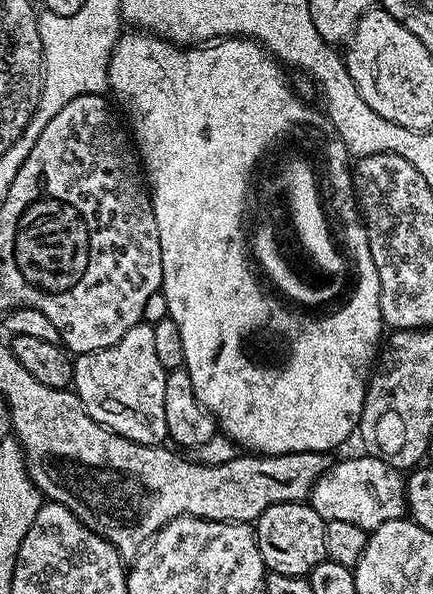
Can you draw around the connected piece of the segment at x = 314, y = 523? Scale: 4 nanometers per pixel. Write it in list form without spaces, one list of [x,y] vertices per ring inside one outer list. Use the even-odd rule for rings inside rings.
[[[308,502],[276,503],[264,511],[255,521],[259,553],[266,568],[279,575],[308,576],[309,570],[319,565],[327,556],[325,554],[326,520],[315,513]]]

